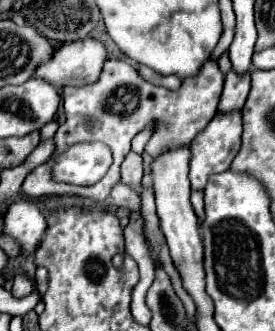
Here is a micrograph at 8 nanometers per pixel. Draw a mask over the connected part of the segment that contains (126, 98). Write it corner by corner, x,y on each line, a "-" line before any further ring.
108,59
102,75
96,83
86,87
64,87
62,91
62,103
66,111
66,123
60,125
56,131
56,147
58,151
64,149
64,145
74,145
80,141
102,141
112,149
114,163
110,171
92,186
68,185
68,183
56,183
50,177
50,163
44,163
36,167
22,185
22,193
28,197
44,197
44,195
76,195
76,197
92,197
96,201
106,199
112,191
112,187
120,179
120,163
130,151
130,141
138,131
142,131
150,121
158,119
158,129
152,137
152,155
166,153
170,149
184,149
190,145
196,133
204,129
204,125
216,115
218,101
222,95
224,85
224,73
220,71
218,61
206,61
204,67
196,77
188,77
182,81
182,87
178,91
168,91
164,87
154,87
148,81
142,81
132,65
118,59

